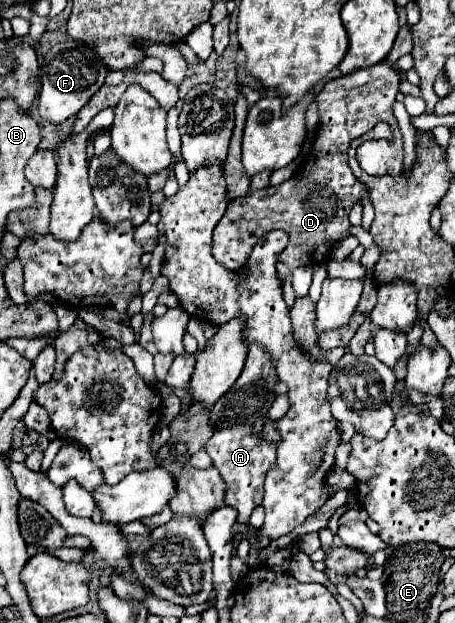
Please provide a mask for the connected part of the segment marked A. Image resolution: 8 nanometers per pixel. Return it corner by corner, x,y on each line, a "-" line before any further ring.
234,425
228,429
218,429
212,439
206,443
206,451
212,457
214,467
224,479
226,485
226,505
238,509
238,523
246,523
252,509
262,503
264,495
264,477
276,461
276,445
280,435
274,427
264,425
260,435
252,433
250,425

